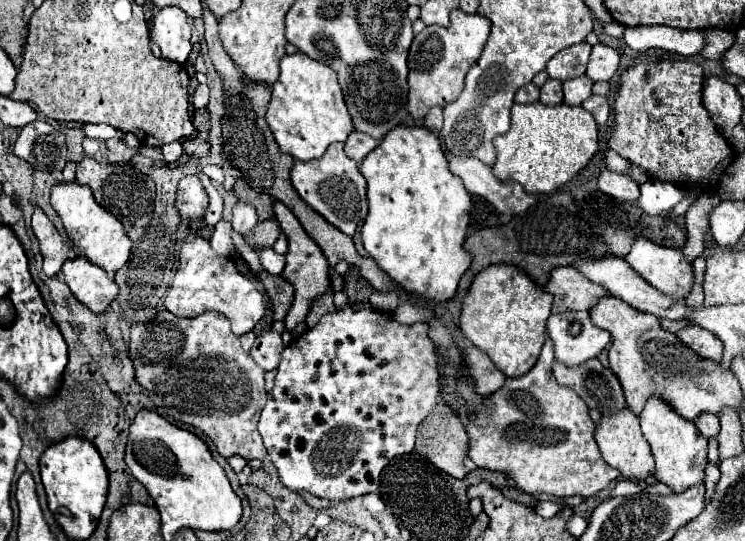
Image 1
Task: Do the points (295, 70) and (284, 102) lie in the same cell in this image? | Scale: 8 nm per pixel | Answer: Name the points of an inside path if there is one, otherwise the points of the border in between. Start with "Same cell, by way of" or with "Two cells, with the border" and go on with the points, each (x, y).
Same cell, by way of (285, 101)

